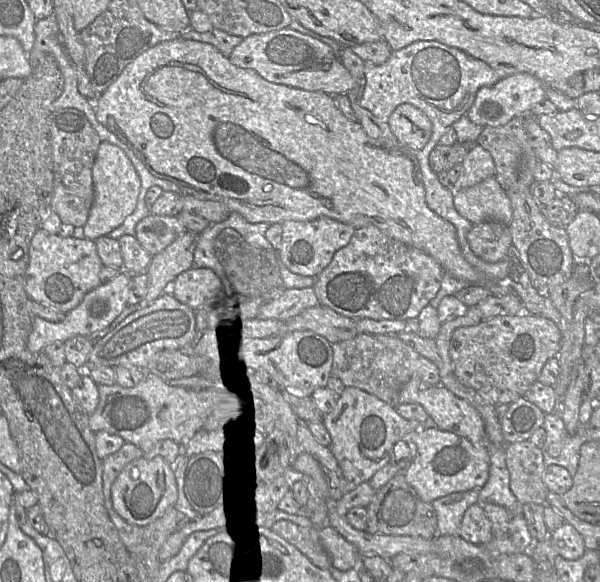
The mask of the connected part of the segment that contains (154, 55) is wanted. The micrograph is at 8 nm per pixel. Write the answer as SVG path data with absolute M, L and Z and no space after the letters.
M177 37L151 47L129 63L118 78L97 96L94 107L96 119L140 158L154 177L176 184L181 195L221 202L230 212L238 212L250 223L282 224L285 221L309 221L319 217L329 217L354 228L376 226L392 238L429 254L441 265L444 272L458 280L471 285L484 286L492 296L501 297L514 293L506 281L488 279L484 273L473 267L462 254L454 225L428 207L416 151L402 147L400 144L387 144L370 138L358 121L349 120L343 115L334 97L323 91L307 91L267 81L253 69L232 64L209 43Z

